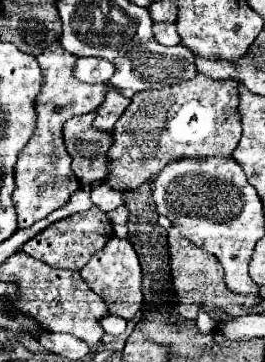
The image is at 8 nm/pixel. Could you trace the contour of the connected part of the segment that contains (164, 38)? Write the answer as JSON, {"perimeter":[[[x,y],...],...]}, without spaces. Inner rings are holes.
{"perimeter":[[[154,23],[154,39],[160,45],[178,45],[180,35],[176,31],[176,23]]]}

